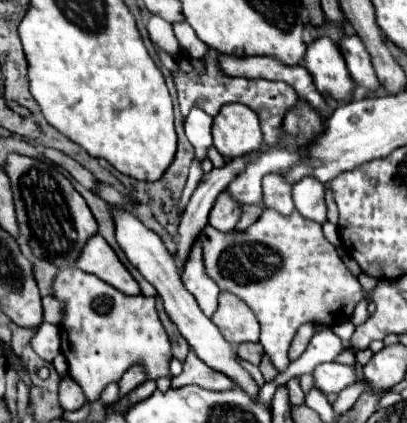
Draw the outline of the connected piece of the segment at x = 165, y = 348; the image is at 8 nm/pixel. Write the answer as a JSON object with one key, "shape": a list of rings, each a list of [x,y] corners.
{"shape":[[[64,268],[58,272],[54,280],[54,296],[66,302],[66,312],[64,312],[64,322],[62,322],[62,354],[68,360],[68,374],[78,382],[78,386],[84,390],[86,400],[94,402],[100,398],[102,390],[110,382],[120,382],[122,374],[132,368],[132,366],[142,366],[146,372],[148,380],[158,380],[158,378],[172,378],[170,372],[170,340],[160,324],[158,312],[154,308],[154,298],[148,296],[128,296],[114,286],[98,280],[92,274],[86,274],[78,268]]]}

